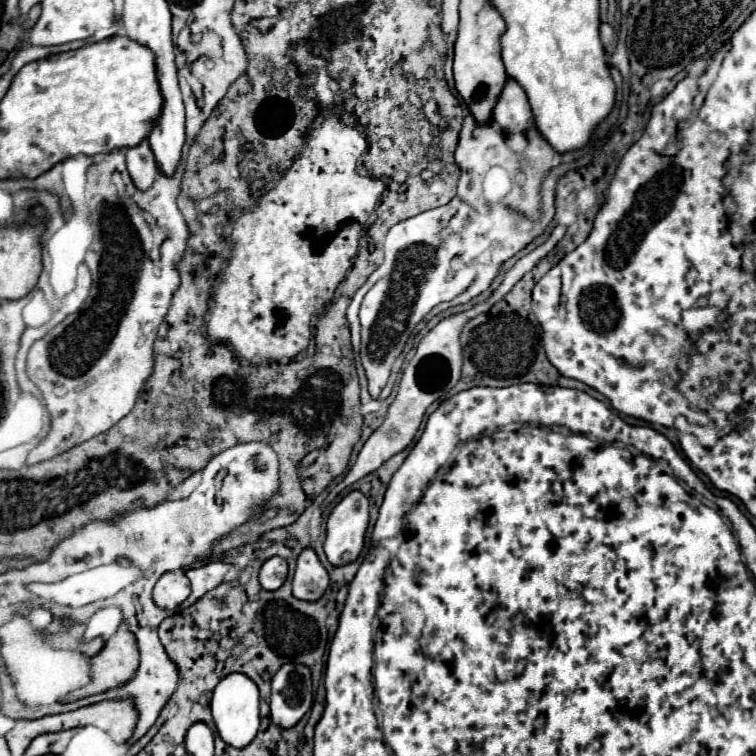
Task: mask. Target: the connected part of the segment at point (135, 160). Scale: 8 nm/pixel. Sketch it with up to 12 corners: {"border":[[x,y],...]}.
{"border":[[147,140],[127,150],[133,184],[145,192],[159,170]]}

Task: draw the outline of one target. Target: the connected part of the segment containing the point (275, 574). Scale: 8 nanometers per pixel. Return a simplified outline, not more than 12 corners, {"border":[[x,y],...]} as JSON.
{"border":[[273,556],[263,564],[259,582],[279,590],[289,574],[287,562]]}

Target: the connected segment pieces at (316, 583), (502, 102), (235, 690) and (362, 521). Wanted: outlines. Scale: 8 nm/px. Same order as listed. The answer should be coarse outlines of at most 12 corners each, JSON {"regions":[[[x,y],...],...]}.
{"regions":[[[311,548],[297,558],[293,596],[315,602],[329,576]],[[509,78],[493,122],[527,132],[533,114],[525,90]],[[245,674],[211,698],[221,740],[245,748],[259,730],[259,690]],[[353,490],[327,518],[333,566],[359,558],[369,502]]]}

